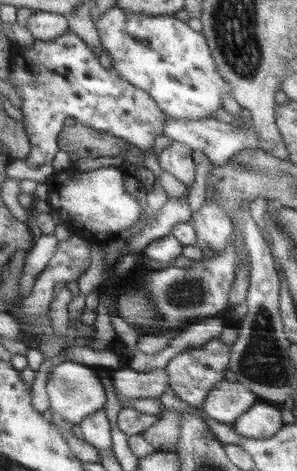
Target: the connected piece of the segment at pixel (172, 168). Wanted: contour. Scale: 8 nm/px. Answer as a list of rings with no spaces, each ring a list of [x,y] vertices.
[[[172,141],[171,144],[159,152],[158,162],[161,170],[172,174],[176,179],[186,185],[194,180],[194,162],[188,146]]]

